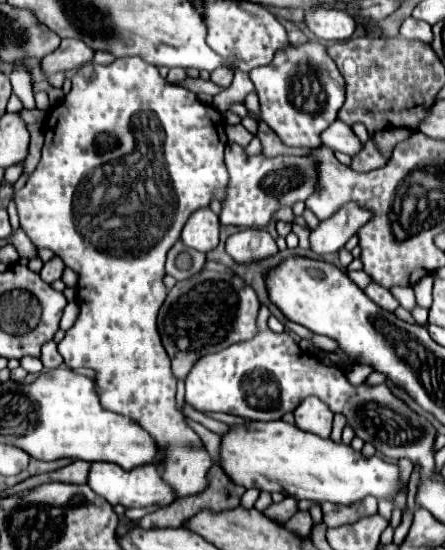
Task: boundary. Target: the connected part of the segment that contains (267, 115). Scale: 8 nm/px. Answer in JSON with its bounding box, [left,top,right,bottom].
[249,42,345,148]

